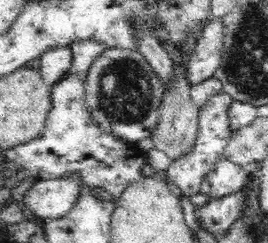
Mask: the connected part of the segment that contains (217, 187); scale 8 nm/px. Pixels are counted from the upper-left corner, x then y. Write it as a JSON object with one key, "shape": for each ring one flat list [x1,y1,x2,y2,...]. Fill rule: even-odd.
{"shape":[[222,156,205,178,210,184,209,196,224,198,244,188,249,174,241,166]]}

